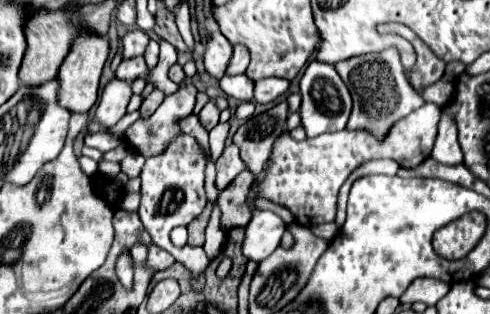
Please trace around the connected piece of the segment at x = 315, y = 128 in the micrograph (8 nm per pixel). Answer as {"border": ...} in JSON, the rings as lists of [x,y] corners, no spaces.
{"border":[[[312,61],[300,79],[300,93],[302,93],[300,117],[302,117],[302,125],[304,125],[308,137],[318,137],[322,133],[346,129],[348,117],[352,111],[352,97],[350,97],[348,87],[336,73],[334,65]]]}

